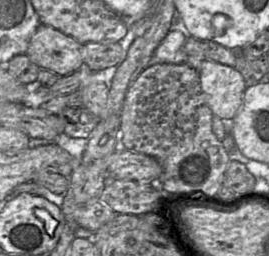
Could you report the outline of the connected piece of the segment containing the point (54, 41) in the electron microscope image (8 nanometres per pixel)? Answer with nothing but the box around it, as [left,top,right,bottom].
[25,24,84,76]

